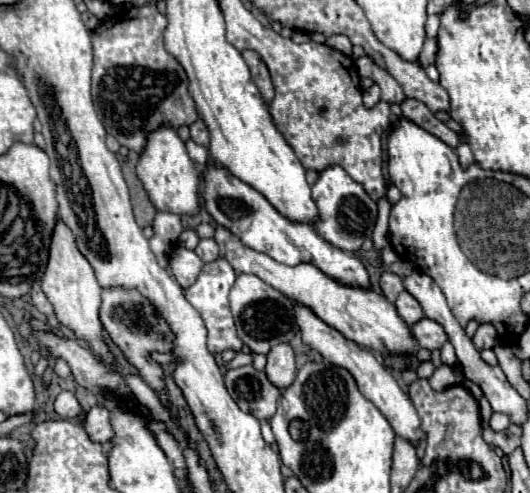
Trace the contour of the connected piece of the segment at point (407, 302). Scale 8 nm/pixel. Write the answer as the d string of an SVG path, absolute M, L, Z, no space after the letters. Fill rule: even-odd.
M406 290L396 298L394 306L396 306L400 318L402 318L408 326L412 326L412 324L418 322L420 318L424 318L424 312L422 312L418 300L416 300L410 292L406 292Z

